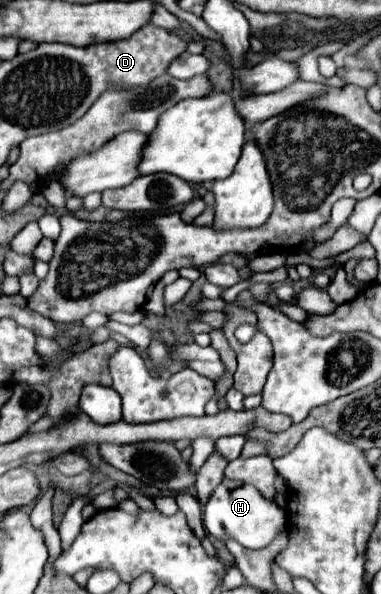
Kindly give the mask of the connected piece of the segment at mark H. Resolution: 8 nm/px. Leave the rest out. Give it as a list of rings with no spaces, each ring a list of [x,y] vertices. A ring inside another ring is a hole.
[[[223,478],[223,482],[213,490],[205,504],[203,526],[209,536],[217,538],[219,542],[227,542],[229,538],[233,538],[245,548],[265,548],[283,530],[285,510],[275,504],[269,504],[269,500],[265,500],[261,492],[257,492],[257,488],[253,488],[251,484]]]

